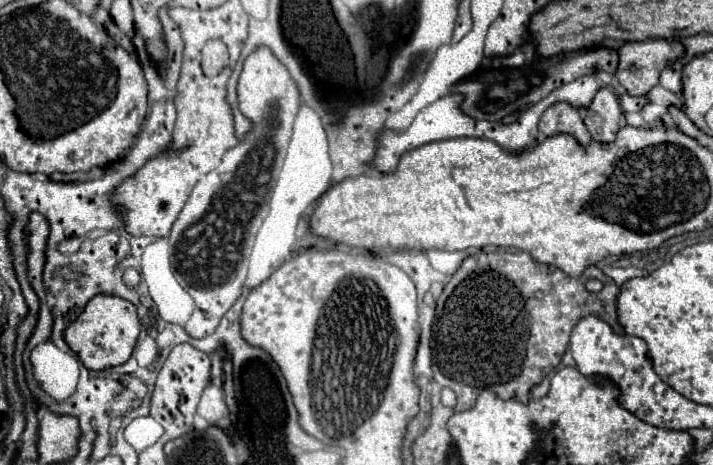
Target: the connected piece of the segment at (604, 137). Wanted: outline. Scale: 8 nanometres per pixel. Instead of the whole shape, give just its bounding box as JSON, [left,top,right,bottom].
[584,86,622,142]

